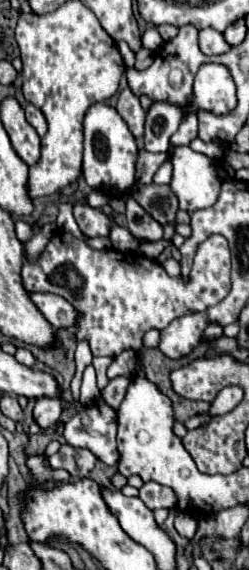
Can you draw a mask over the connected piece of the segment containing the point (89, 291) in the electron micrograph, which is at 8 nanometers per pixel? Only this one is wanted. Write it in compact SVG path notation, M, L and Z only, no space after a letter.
M57 231L45 251L35 259L23 261L21 269L23 285L27 291L41 291L41 293L57 293L63 299L67 299L75 311L77 311L77 323L75 323L75 337L77 341L87 341L93 355L107 355L117 357L127 349L139 351L143 345L143 335L149 329L163 329L167 327L175 317L181 317L189 311L207 309L215 303L219 303L231 289L231 259L229 259L229 245L225 237L209 237L205 243L199 245L197 257L193 261L191 281L185 283L181 277L169 277L161 263L151 261L139 253L123 253L115 249L105 251L93 251L89 249L81 239L67 231Z

